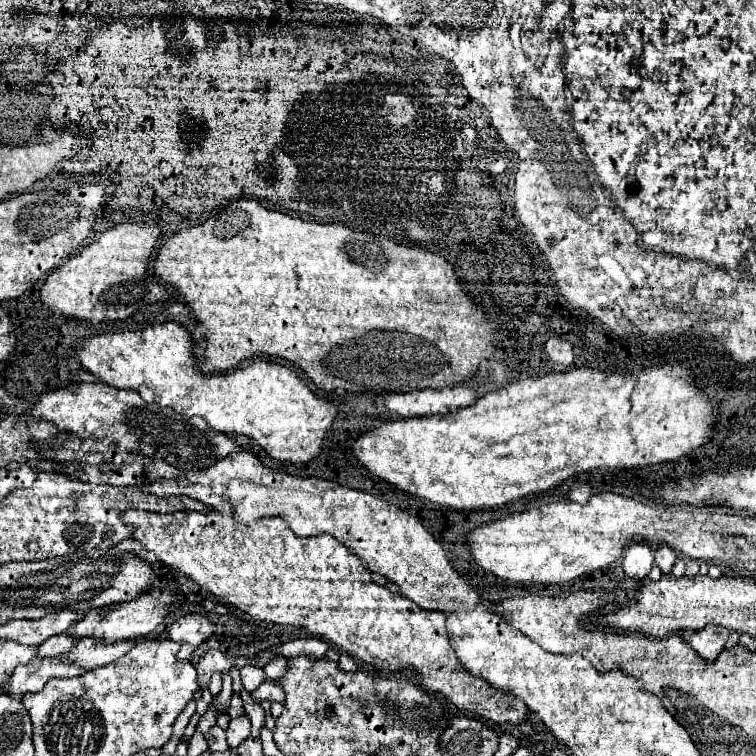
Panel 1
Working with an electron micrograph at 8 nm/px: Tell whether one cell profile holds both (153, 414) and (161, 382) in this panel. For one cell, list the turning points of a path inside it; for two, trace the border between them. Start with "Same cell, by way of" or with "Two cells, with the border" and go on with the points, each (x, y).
Two cells, with the border (132, 389), (133, 392), (138, 392), (144, 401), (157, 403), (160, 407), (172, 408), (173, 412), (181, 416)

